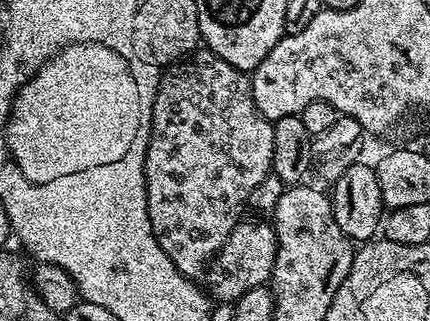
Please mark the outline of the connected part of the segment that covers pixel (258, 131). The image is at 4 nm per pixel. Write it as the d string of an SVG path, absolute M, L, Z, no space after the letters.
M206 48L196 49L190 56L166 67L162 71L159 86L155 89L155 103L151 113L151 135L149 136L147 155L145 156L147 207L149 208L149 224L153 228L153 236L157 240L157 244L161 244L165 256L169 256L169 260L173 260L173 264L186 278L199 280L202 274L204 277L209 263L218 254L220 248L227 243L228 236L233 232L233 228L237 223L240 222L241 214L239 214L239 209L244 209L249 192L253 192L253 188L257 188L257 184L261 184L261 180L265 180L265 176L272 173L272 160L273 123L265 116L261 116L257 104L253 104L251 80L244 71L233 68L233 64L221 60L221 56L217 56L212 50Z

